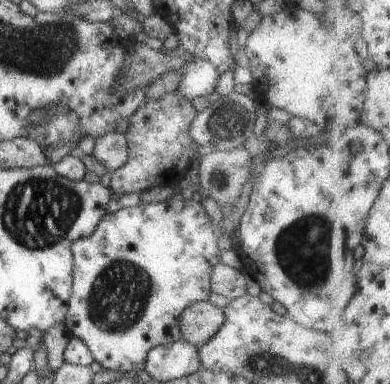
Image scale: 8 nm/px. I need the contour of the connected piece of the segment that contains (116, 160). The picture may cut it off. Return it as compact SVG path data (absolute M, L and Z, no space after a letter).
M124 133L105 134L95 141L94 158L108 171L115 171L128 160L128 143Z

